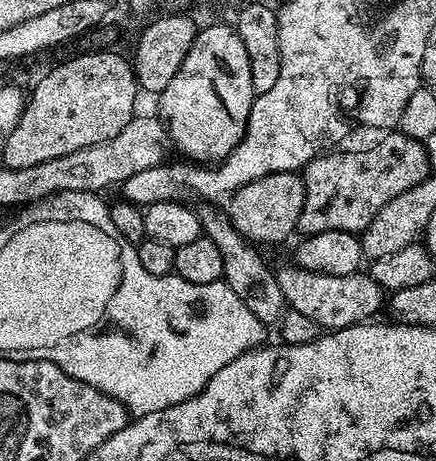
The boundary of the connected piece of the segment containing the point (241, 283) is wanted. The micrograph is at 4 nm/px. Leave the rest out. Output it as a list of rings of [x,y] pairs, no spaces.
[[[203,203],[198,206],[197,212],[203,236],[213,239],[213,243],[217,243],[217,247],[221,250],[223,280],[236,293],[237,299],[241,299],[241,303],[245,303],[245,307],[249,307],[249,311],[253,311],[253,315],[261,319],[264,327],[278,326],[289,306],[279,286],[276,270],[274,268],[271,270],[257,253],[259,251],[235,230],[226,212],[219,210],[218,213],[215,209],[218,208],[214,204]]]

